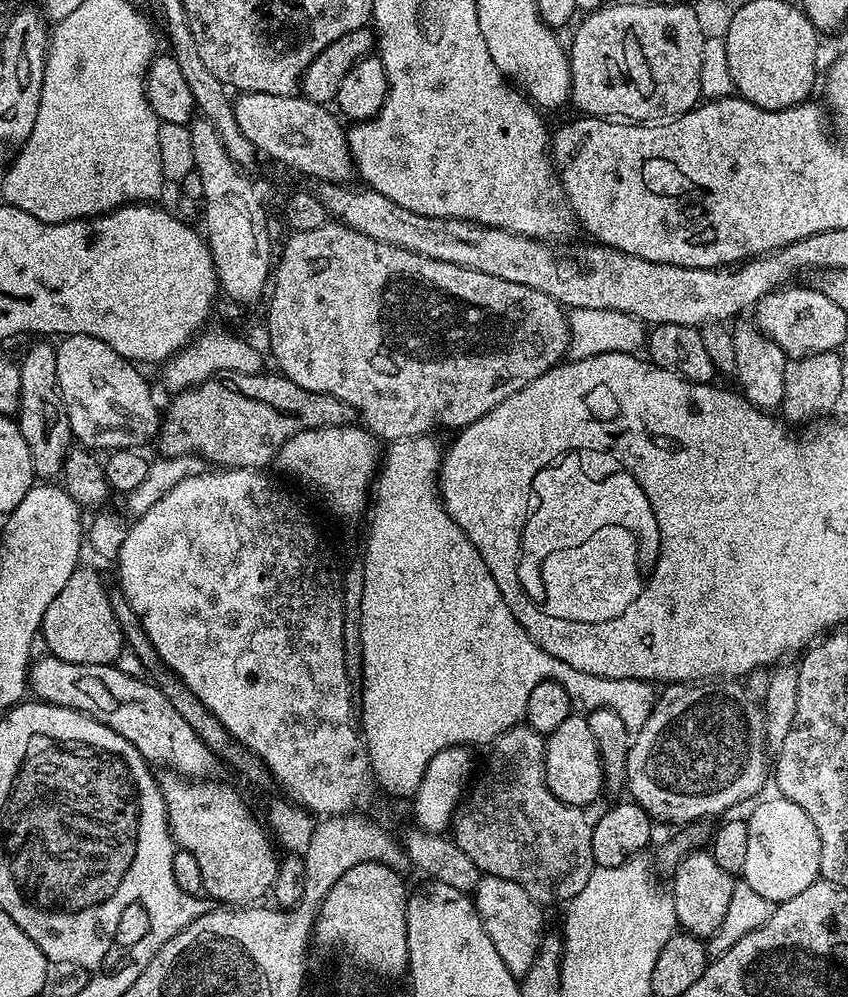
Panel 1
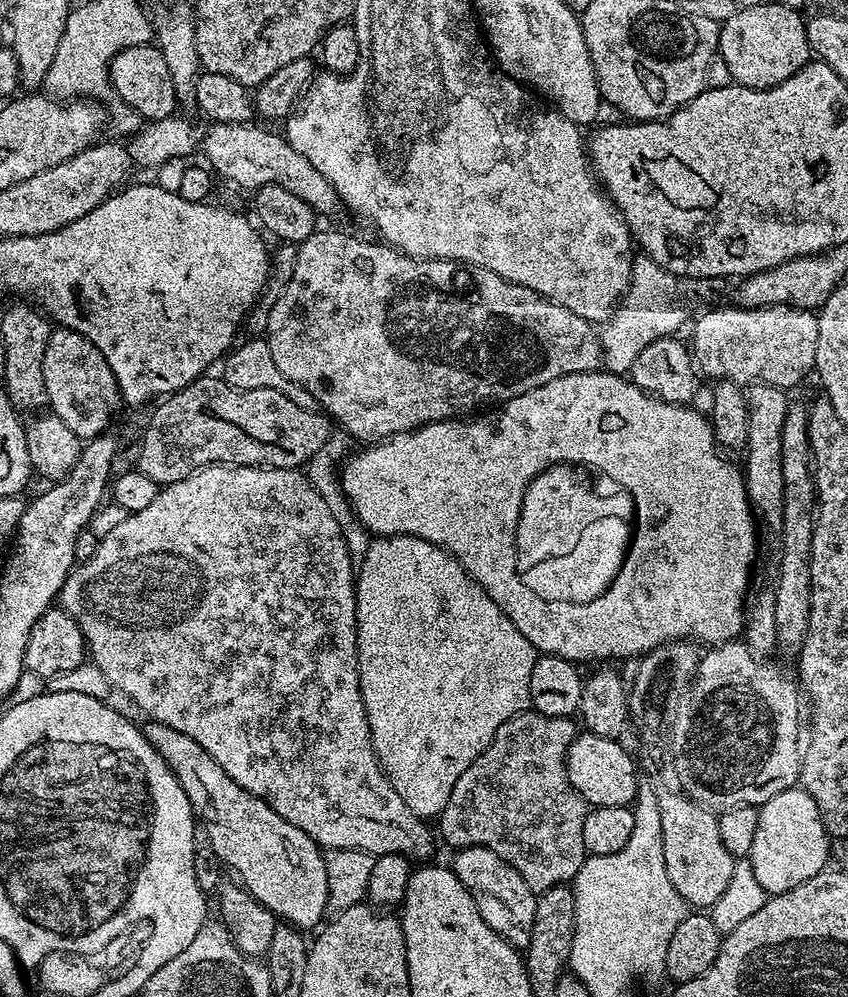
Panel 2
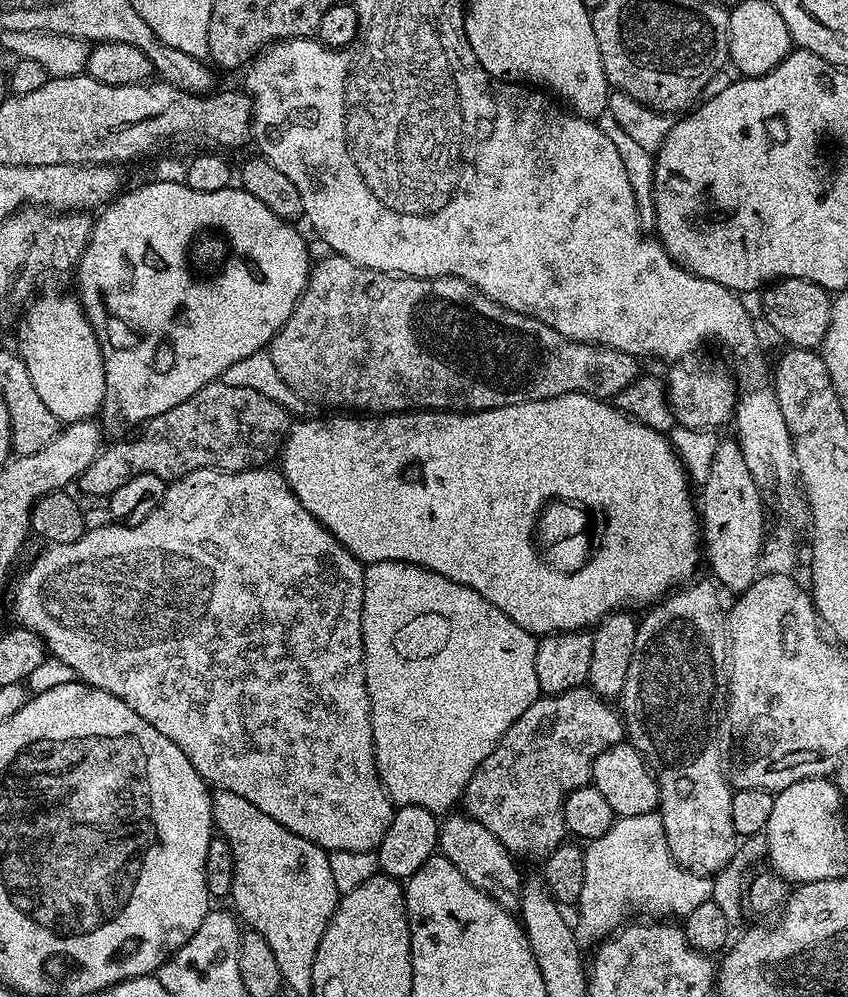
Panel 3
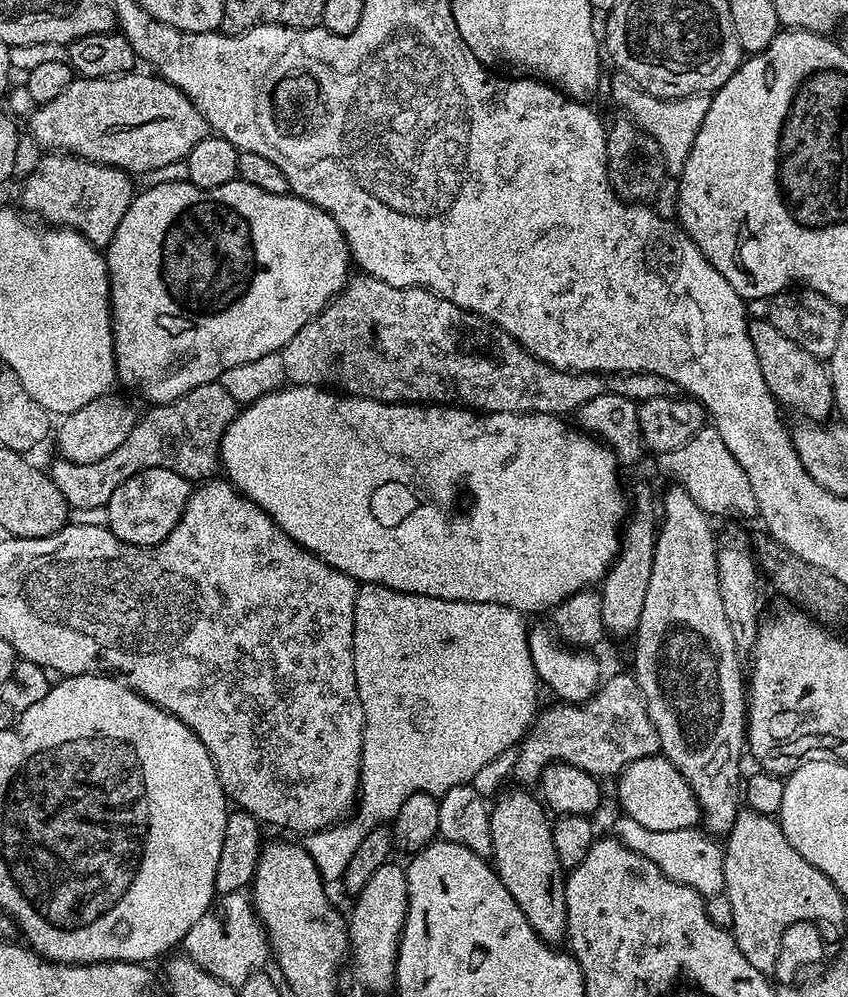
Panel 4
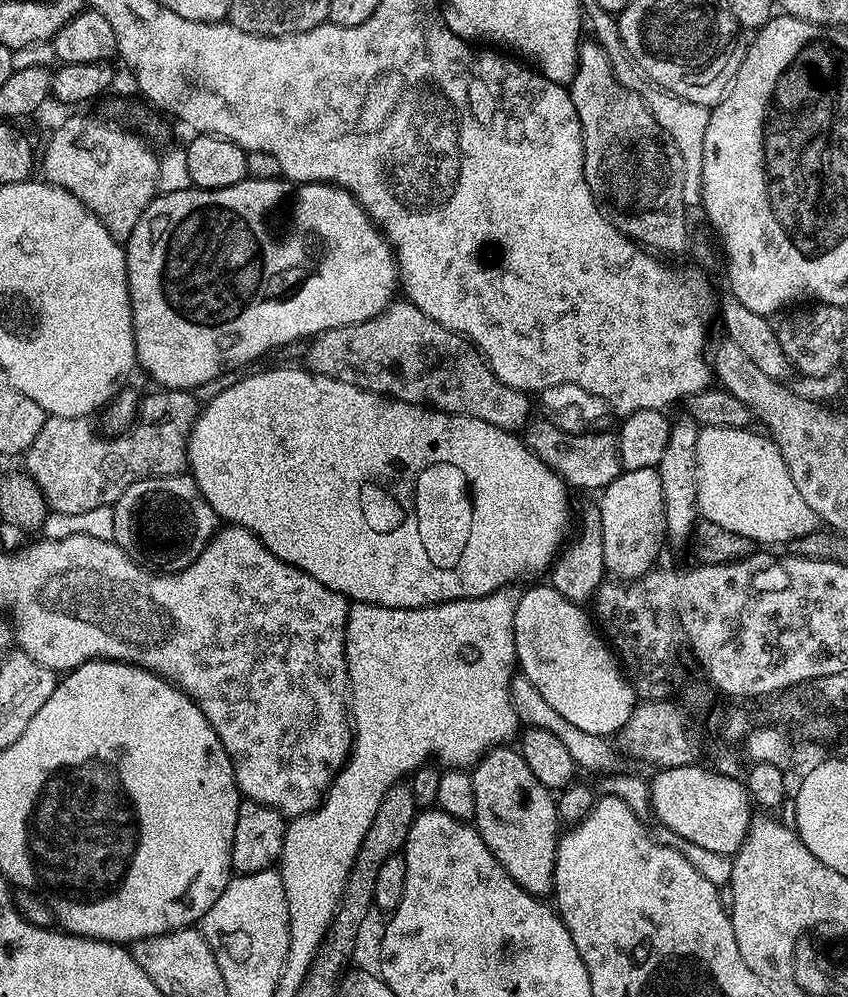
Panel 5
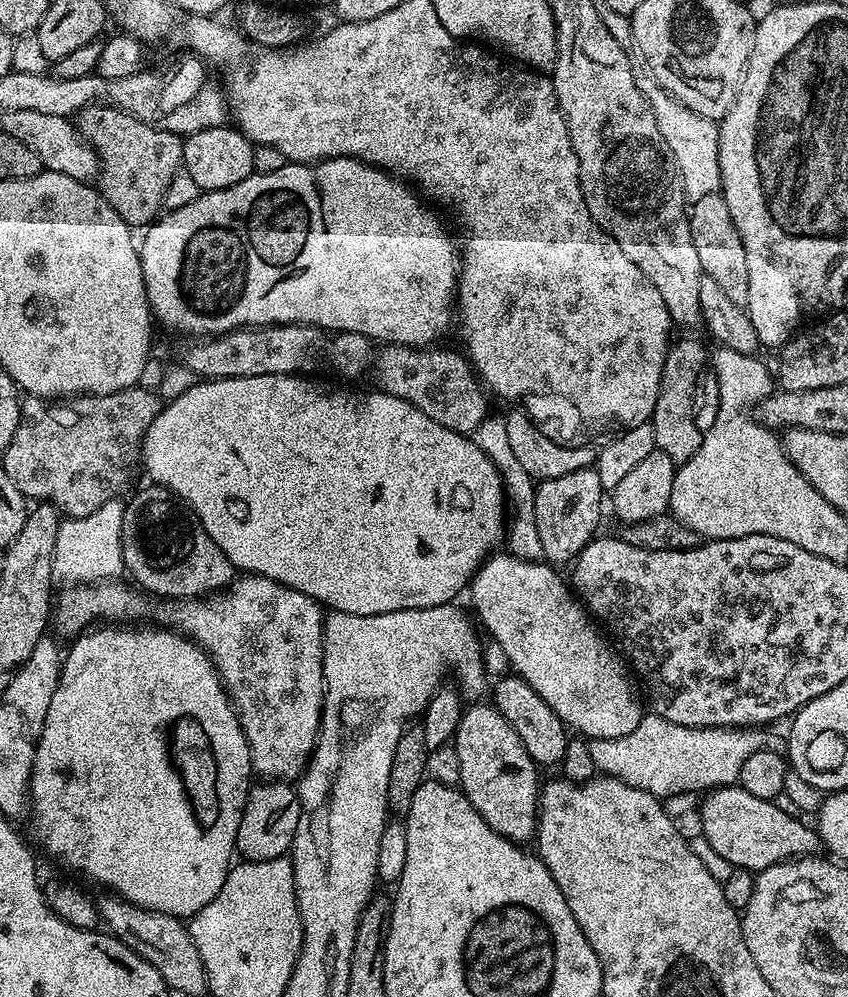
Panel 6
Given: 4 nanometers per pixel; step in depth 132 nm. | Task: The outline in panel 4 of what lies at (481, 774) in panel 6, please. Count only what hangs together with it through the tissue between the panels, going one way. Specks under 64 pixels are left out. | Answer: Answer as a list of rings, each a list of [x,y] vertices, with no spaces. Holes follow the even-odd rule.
[[[516,790],[520,792],[504,792],[497,798],[496,804],[491,805],[490,811],[492,817],[490,818],[490,834],[492,835],[492,855],[490,857],[491,863],[496,869],[498,878],[502,882],[502,886],[506,886],[506,890],[510,890],[510,898],[514,898],[514,902],[518,902],[518,910],[522,910],[522,914],[526,914],[526,922],[530,922],[530,926],[539,936],[547,943],[553,946],[559,945],[568,935],[568,907],[566,906],[566,886],[564,885],[566,879],[566,869],[562,866],[562,862],[558,858],[558,850],[554,850],[554,834],[552,833],[553,821],[550,819],[549,813],[546,811],[545,805],[541,803],[535,795],[531,796],[531,791]]]

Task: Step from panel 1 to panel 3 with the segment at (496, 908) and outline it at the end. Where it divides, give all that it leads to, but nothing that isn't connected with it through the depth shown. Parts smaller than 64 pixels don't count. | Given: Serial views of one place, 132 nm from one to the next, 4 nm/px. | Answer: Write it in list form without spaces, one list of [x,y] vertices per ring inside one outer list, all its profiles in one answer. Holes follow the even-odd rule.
[[[467,814],[459,815],[449,815],[449,820],[445,819],[441,823],[439,855],[445,856],[459,870],[462,878],[466,878],[466,882],[474,885],[479,892],[494,898],[504,908],[519,909],[522,875],[520,876],[519,870],[516,869],[517,861],[512,853],[505,850],[502,842],[498,842],[498,838],[494,838],[494,834],[490,834],[490,830],[482,826],[482,822],[470,818]]]

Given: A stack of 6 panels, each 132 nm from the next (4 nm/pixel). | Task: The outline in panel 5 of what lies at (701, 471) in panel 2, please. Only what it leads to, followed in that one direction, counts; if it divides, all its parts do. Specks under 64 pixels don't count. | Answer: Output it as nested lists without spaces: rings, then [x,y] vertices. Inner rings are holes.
[[[300,366],[300,368],[268,368],[265,372],[256,372],[253,376],[246,377],[245,380],[239,380],[237,379],[229,384],[228,388],[222,390],[222,394],[218,394],[216,398],[205,403],[199,409],[192,432],[188,436],[188,468],[192,479],[195,480],[198,486],[198,490],[202,490],[206,502],[210,502],[210,506],[215,510],[217,517],[221,521],[231,522],[235,527],[245,528],[253,532],[266,546],[266,550],[270,550],[270,554],[282,558],[282,562],[310,574],[310,578],[318,578],[318,582],[322,582],[322,586],[348,597],[349,601],[358,604],[377,604],[387,608],[428,608],[432,604],[445,604],[451,600],[482,598],[494,594],[499,588],[515,585],[520,582],[516,580],[522,579],[523,576],[536,576],[539,572],[547,573],[551,569],[553,560],[556,559],[566,537],[569,535],[568,495],[570,495],[570,489],[563,478],[549,464],[542,462],[528,449],[528,445],[517,433],[502,430],[482,418],[452,416],[449,412],[437,412],[435,408],[419,404],[407,404],[401,400],[393,400],[390,396],[380,396],[376,392],[367,392],[358,386],[350,386],[346,382],[338,382],[329,376],[310,372],[304,366]]]

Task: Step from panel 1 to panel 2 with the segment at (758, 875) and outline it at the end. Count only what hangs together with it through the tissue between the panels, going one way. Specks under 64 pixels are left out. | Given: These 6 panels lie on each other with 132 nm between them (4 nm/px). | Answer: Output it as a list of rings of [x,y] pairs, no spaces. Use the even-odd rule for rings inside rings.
[[[797,786],[780,791],[762,804],[759,812],[757,833],[748,859],[754,876],[769,895],[787,892],[802,882],[825,871],[830,860],[828,832],[818,814],[814,798]]]

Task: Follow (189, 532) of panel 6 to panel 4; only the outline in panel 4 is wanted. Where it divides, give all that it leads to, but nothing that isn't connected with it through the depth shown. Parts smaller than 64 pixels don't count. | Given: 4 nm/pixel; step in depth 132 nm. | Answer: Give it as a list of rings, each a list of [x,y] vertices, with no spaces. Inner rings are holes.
[[[147,468],[122,482],[110,494],[107,504],[109,520],[107,528],[127,544],[139,548],[153,548],[160,544],[174,530],[174,526],[182,518],[184,507],[194,491],[193,481],[182,474],[174,474],[174,470],[165,468]]]

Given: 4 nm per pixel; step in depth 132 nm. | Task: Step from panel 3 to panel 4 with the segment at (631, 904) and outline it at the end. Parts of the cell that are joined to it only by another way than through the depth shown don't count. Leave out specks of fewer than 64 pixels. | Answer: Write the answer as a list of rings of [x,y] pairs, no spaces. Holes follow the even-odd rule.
[[[618,817],[613,832],[627,848],[634,850],[654,862],[664,876],[680,885],[690,886],[695,892],[707,898],[723,893],[725,884],[725,864],[723,847],[716,844],[709,835],[700,834],[697,829],[654,831],[639,825],[633,819]]]

